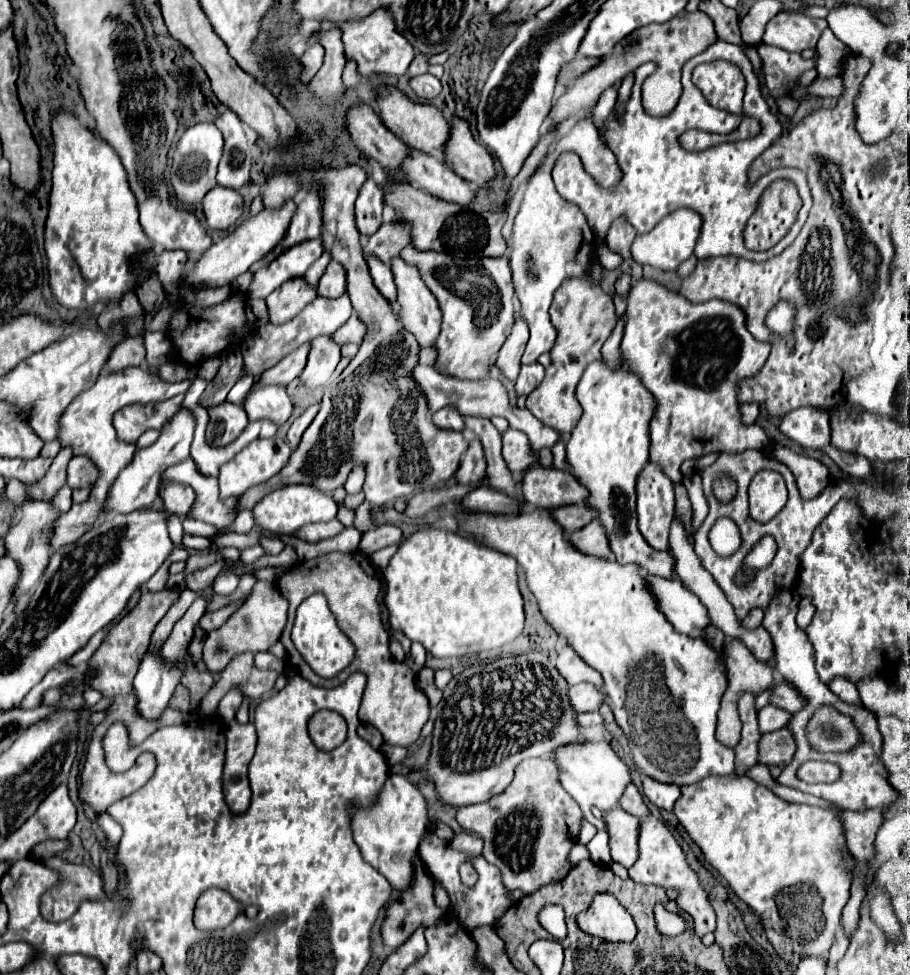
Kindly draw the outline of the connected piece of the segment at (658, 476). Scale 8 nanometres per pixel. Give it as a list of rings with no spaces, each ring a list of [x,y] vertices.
[[[646,462],[646,468],[638,474],[636,484],[638,500],[638,528],[652,548],[668,548],[670,522],[674,518],[674,484],[654,462]]]

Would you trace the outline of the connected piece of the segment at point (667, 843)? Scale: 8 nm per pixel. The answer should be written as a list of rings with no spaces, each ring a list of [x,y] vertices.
[[[654,816],[642,818],[640,820],[640,842],[638,842],[638,846],[640,846],[638,848],[640,858],[628,870],[630,878],[634,882],[640,882],[640,884],[656,884],[656,886],[662,886],[662,888],[680,890],[680,896],[678,896],[676,902],[678,902],[680,908],[686,910],[686,914],[690,914],[694,918],[694,932],[702,938],[704,934],[714,930],[716,928],[716,912],[710,904],[708,892],[702,888],[702,884],[698,880],[698,874],[686,862],[686,854],[680,848],[680,844],[676,842],[676,838],[672,836],[672,832],[668,830],[668,826],[662,820],[654,818]]]

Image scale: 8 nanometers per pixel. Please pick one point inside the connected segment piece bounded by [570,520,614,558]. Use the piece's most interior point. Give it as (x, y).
(592, 540)

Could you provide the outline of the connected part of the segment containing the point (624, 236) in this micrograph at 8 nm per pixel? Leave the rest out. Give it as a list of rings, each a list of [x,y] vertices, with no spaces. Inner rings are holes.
[[[618,218],[616,222],[612,222],[608,236],[606,236],[606,246],[614,248],[616,254],[620,254],[622,258],[630,258],[630,246],[636,238],[636,230],[634,226],[626,220],[626,218]]]

